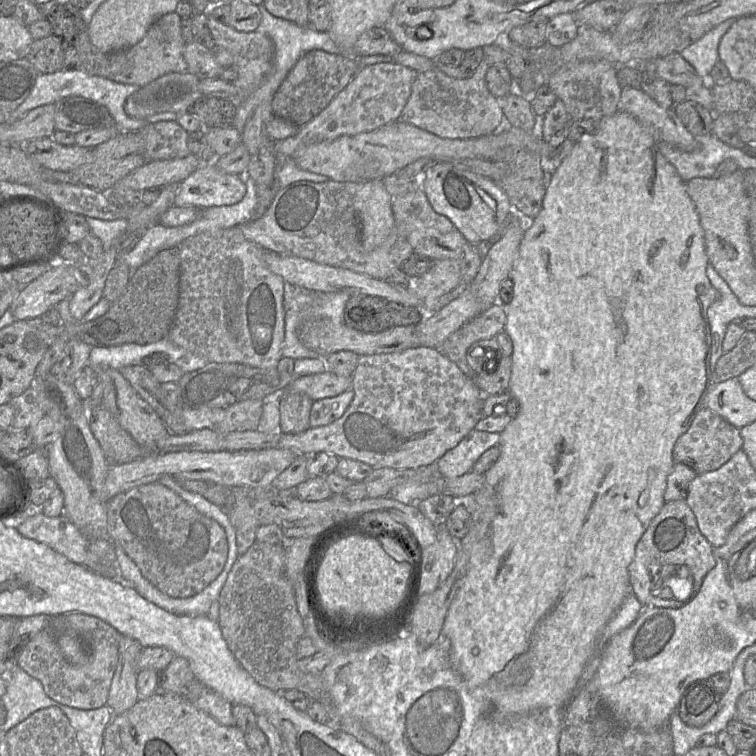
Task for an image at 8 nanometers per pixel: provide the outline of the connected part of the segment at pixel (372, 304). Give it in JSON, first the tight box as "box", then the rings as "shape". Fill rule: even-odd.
{"box":[344,295,427,333],"shape":[[[351,295],[344,320],[348,327],[363,333],[380,333],[397,326],[417,325],[427,318],[425,308],[403,306],[379,296]]]}

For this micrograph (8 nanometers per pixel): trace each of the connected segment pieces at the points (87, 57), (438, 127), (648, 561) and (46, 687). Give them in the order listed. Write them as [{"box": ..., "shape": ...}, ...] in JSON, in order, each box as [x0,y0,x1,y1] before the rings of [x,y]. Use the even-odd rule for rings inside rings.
[{"box":[75,13,187,86],"shape":[[[168,13],[154,22],[142,40],[131,48],[103,53],[90,41],[87,30],[83,32],[75,45],[82,70],[88,74],[102,76],[117,83],[144,86],[169,73],[187,72],[184,58],[184,42],[181,35],[182,18],[176,13]]]},{"box":[399,62,505,139],"shape":[[[482,62],[475,73],[467,79],[451,78],[434,69],[419,73],[412,84],[411,95],[404,106],[399,120],[447,139],[478,138],[490,135],[505,125],[501,100],[495,98],[488,90],[485,74],[488,64]]]},{"box":[629,501,716,608],"shape":[[[685,501],[666,502],[659,514],[652,520],[636,546],[635,557],[629,565],[631,594],[643,607],[679,608],[690,601],[700,590],[705,576],[716,565],[714,547],[699,530],[695,515]],[[653,571],[680,573],[691,578],[691,595],[684,601],[674,599],[669,588],[662,589],[663,578],[653,587]]]},{"box":[17,612,122,710],"shape":[[[70,612],[50,619],[47,627],[38,632],[23,647],[17,659],[17,666],[39,680],[45,694],[56,702],[80,710],[97,709],[107,703],[122,636],[119,631],[97,617]],[[67,629],[78,634],[90,647],[91,658],[85,665],[72,665],[63,657],[57,644],[57,636]]]}]

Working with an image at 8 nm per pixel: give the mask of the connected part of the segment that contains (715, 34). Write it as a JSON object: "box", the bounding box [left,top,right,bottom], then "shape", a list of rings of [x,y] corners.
{"box":[680,18,739,79],"shape":[[[739,18],[728,19],[680,52],[681,56],[694,67],[697,74],[708,79],[714,65],[719,61],[718,47],[722,37]]]}

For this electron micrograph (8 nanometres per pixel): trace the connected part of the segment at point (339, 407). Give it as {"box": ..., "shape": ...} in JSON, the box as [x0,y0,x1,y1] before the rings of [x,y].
{"box":[310,388,354,428],"shape":[[[350,388],[338,396],[314,401],[310,412],[310,428],[326,426],[341,418],[354,395]]]}

